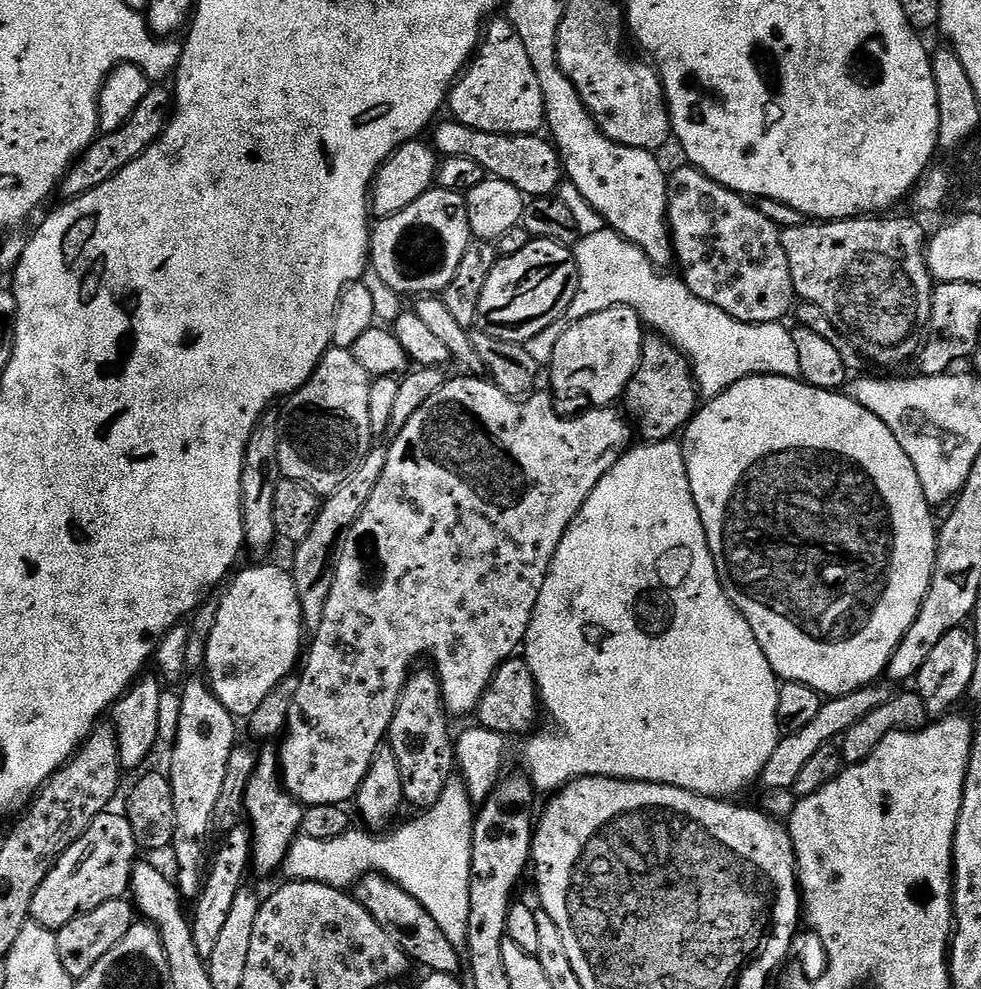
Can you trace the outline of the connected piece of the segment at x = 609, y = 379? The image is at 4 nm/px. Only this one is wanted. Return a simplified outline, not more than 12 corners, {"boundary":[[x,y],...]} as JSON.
{"boundary":[[632,308],[567,325],[547,365],[557,397],[612,406],[646,328]]}

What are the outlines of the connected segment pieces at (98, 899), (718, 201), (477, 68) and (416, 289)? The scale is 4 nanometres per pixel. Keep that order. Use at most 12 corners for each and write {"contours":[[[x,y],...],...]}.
{"contours":[[[103,812],[58,858],[31,919],[66,926],[127,897],[138,845]],[[699,168],[668,178],[684,285],[747,324],[798,294],[781,229]],[[487,21],[446,108],[467,128],[530,136],[542,86],[514,26]],[[432,187],[370,232],[392,292],[442,294],[466,246],[467,199]]]}

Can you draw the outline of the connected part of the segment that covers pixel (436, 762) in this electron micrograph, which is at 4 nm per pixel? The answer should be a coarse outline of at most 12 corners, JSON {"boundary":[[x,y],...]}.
{"boundary":[[408,677],[386,737],[404,803],[438,802],[456,768],[440,679]]}

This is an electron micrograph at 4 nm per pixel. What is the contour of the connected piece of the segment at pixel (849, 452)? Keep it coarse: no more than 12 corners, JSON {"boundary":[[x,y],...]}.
{"boundary":[[751,376],[683,429],[777,677],[887,673],[937,521],[886,422]]}

